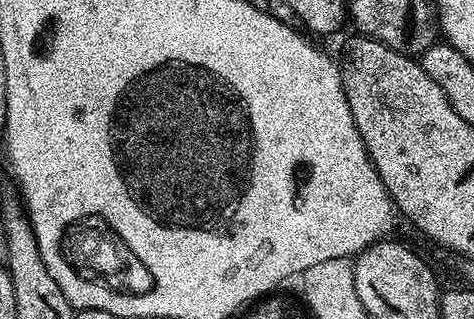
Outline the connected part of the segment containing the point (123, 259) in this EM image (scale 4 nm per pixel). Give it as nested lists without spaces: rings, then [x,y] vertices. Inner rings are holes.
[[[97,210],[97,214],[77,214],[77,218],[69,218],[69,222],[61,226],[61,234],[57,234],[57,254],[61,254],[65,266],[99,266],[99,282],[105,280],[105,294],[145,298],[145,294],[157,290],[157,274],[149,270],[149,262],[145,262],[137,250],[125,250],[125,244],[113,244],[111,250],[111,232],[105,228],[105,214],[101,214],[101,210]]]

